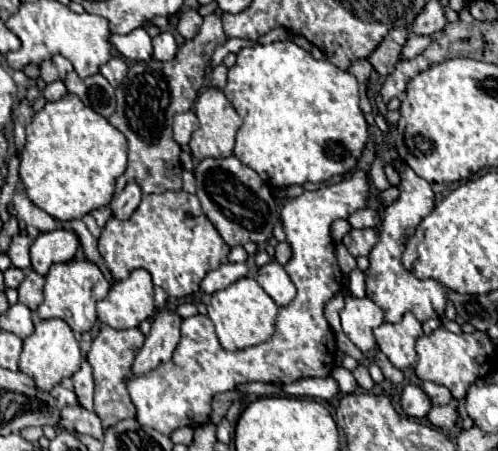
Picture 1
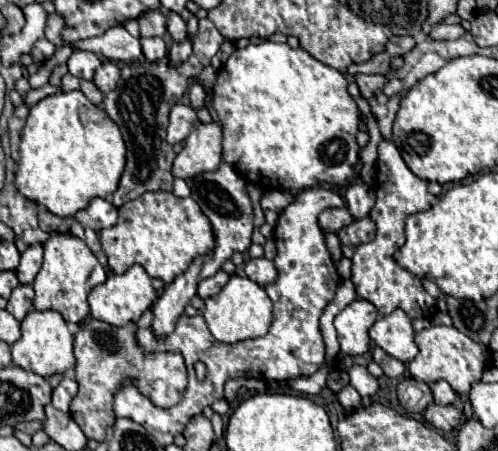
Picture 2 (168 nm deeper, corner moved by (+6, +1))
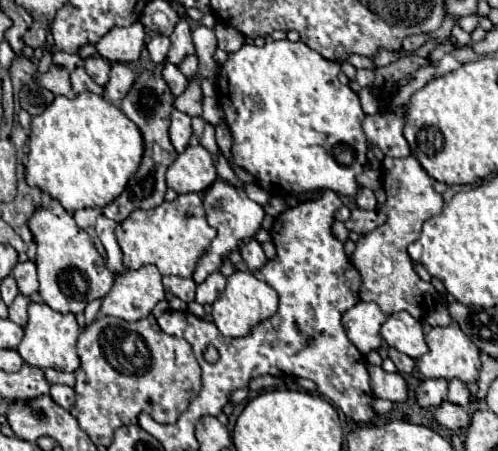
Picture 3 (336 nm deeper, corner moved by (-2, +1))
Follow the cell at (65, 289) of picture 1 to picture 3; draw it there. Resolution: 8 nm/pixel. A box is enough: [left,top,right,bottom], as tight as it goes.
[28,199,114,315]

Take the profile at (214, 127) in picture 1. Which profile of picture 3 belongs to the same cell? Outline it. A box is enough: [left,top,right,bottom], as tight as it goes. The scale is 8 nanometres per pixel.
[166,143,218,193]

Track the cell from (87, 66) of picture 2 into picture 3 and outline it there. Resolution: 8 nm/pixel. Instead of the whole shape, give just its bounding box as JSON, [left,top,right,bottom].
[84,55,110,85]

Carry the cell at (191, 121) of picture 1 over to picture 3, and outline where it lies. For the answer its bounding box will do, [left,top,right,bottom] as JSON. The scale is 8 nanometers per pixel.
[170,109,192,153]

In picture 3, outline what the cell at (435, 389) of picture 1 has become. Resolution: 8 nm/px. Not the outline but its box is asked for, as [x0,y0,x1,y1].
[448,379,472,407]

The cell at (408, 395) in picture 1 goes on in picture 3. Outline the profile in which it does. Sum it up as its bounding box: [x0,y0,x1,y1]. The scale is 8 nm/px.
[416,379,448,409]

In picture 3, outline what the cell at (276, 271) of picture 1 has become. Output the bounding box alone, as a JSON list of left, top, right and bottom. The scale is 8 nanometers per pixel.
[240,239,268,271]

